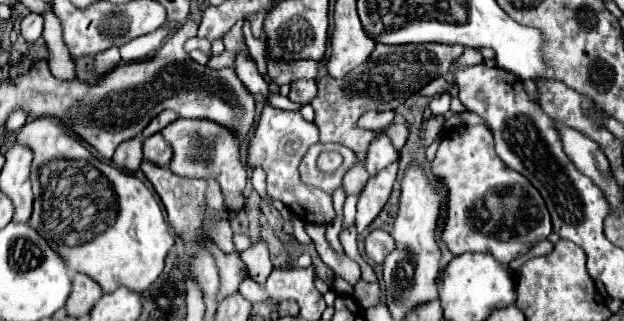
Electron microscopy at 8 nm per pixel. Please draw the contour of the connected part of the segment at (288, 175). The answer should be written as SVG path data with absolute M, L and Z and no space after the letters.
M270 104L264 106L256 132L248 144L248 166L262 166L268 174L268 196L280 200L290 212L294 212L304 224L332 224L336 212L332 208L332 196L316 186L308 186L300 180L298 166L308 148L319 141L319 131L312 122L306 122L298 112L286 112Z

